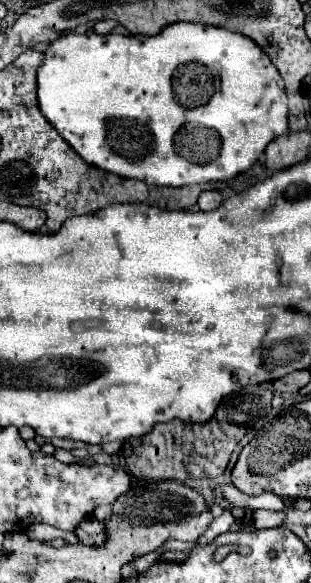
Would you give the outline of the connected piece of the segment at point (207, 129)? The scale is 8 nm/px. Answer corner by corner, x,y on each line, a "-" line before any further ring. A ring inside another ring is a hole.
196,22
168,24
160,34
154,34
154,36
122,36
115,33
98,36
92,33
90,36
66,34
58,38
46,48
44,62
38,68
38,104
46,120
88,164
124,178
144,180
146,184
154,184
154,186
178,188
186,184
218,182
218,180
234,178
236,174
248,170
260,158
268,142
288,134
288,98
286,98
284,80
278,74
276,66
268,60
268,56
264,56
264,52
250,38
242,34

